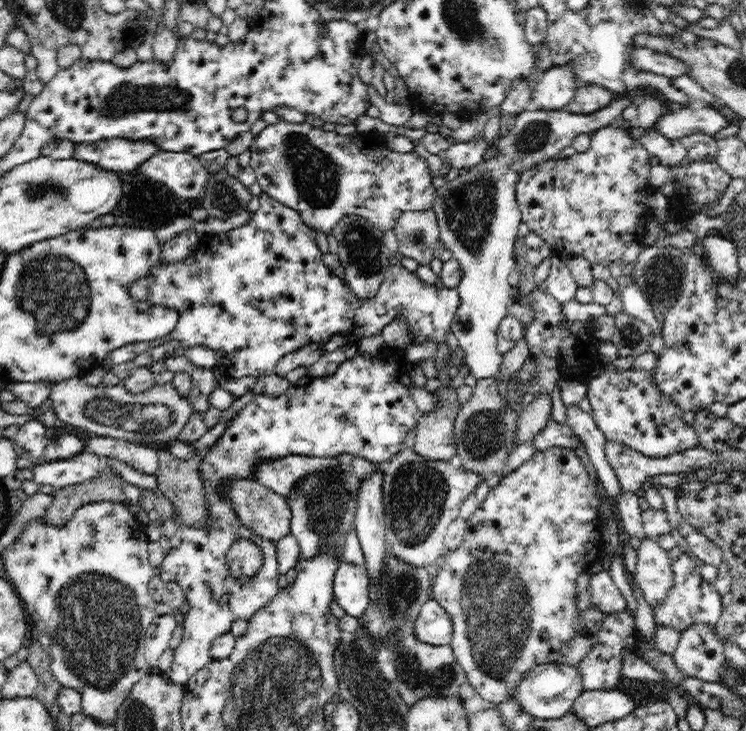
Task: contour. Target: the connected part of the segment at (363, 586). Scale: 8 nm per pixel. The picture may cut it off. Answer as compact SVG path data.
M345 561L336 567L333 580L333 599L348 616L358 617L369 606L367 578L361 566Z

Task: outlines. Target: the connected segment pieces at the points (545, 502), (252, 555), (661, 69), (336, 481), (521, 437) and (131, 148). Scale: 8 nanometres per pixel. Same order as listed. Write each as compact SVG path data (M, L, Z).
M553 446L546 450L536 451L534 456L523 462L518 468L512 469L509 473L502 475L499 481L489 488L480 508L475 510L467 519L467 532L464 533L462 542L445 555L445 559L440 561L438 572L431 582L431 598L448 613L453 631L451 646L453 655L462 667L466 675L467 682L476 690L484 700L488 700L495 706L502 704L516 690L518 682L524 678L530 670L540 664L558 665L564 657L564 648L574 638L581 636L578 620L581 611L578 611L576 592L578 592L578 576L582 572L589 573L593 564L602 561L604 537L602 529L602 514L600 512L600 501L596 494L596 487L590 482L590 476L586 473L584 465L571 448Z
M238 540L228 550L228 567L234 577L251 577L261 567L261 550L249 540Z
M637 47L632 50L630 61L632 61L632 65L636 66L636 69L650 71L655 75L668 78L688 75L688 63L684 63L680 58L674 58L650 48Z
M328 467L302 475L292 490L283 496L290 510L289 535L298 541L300 561L318 556L340 558L343 555L346 535L355 530L356 498L360 486L362 481L351 468Z
M539 396L527 406L519 415L518 428L516 428L516 446L518 443L528 443L537 435L544 425L550 421L550 397Z
M110 138L92 144L76 144L73 157L116 173L140 168L144 162L162 152L162 147L150 139Z

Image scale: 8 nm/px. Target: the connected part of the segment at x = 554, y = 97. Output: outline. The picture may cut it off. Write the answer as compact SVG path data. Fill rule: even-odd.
M572 63L552 64L539 73L531 89L531 98L542 109L562 109L581 84L572 71Z

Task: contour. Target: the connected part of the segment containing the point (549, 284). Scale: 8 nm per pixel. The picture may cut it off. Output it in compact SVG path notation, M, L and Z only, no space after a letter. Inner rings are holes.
M552 254L551 261L553 264L550 268L550 274L546 276L544 286L547 292L562 304L572 302L576 296L578 285L572 277L571 271L567 266L567 259L560 258L556 260L556 254Z

